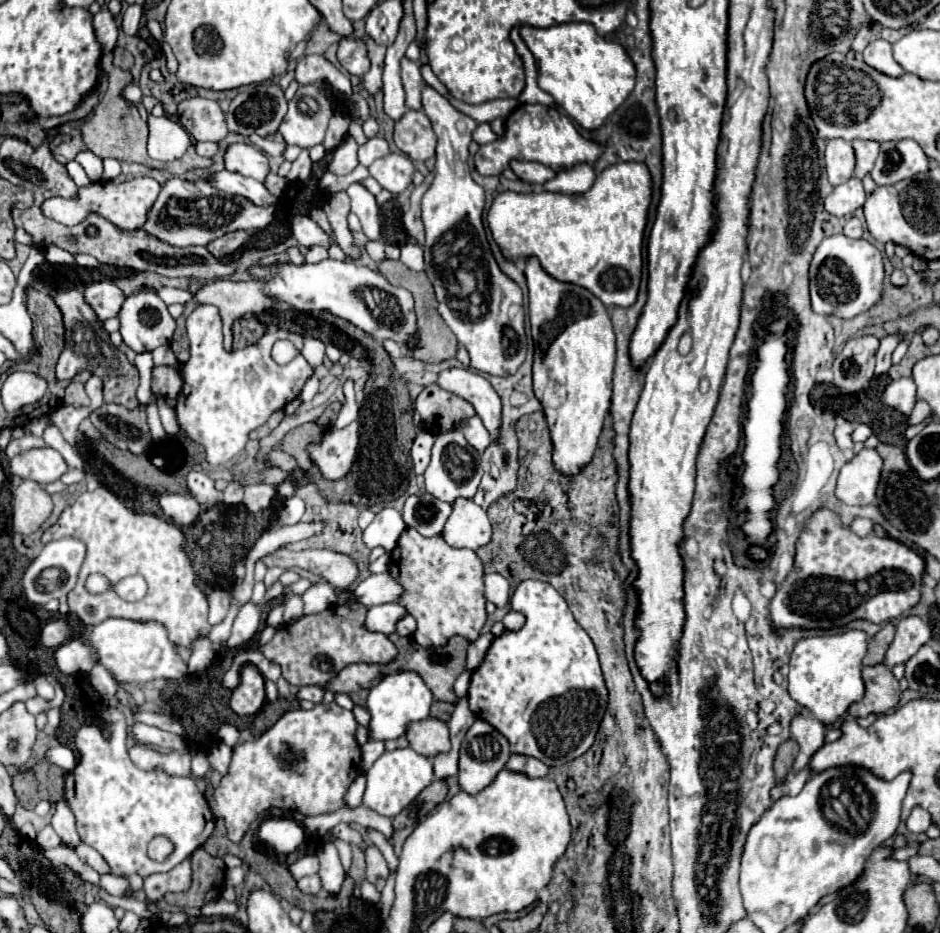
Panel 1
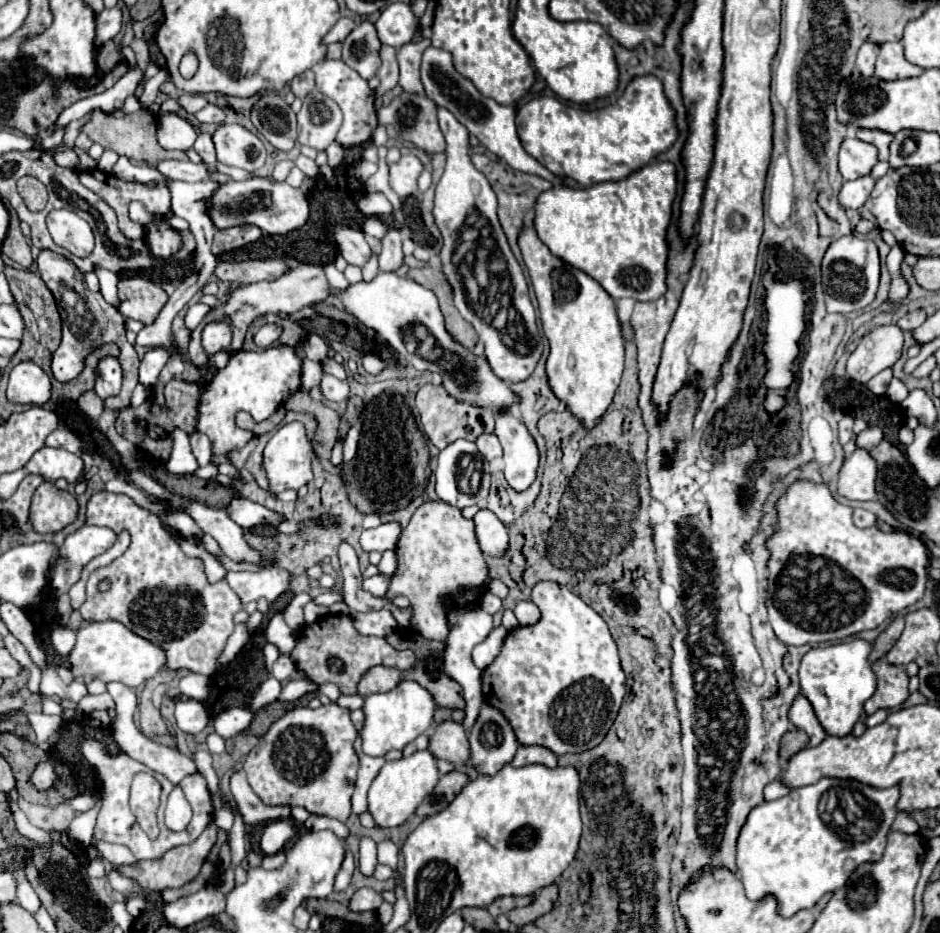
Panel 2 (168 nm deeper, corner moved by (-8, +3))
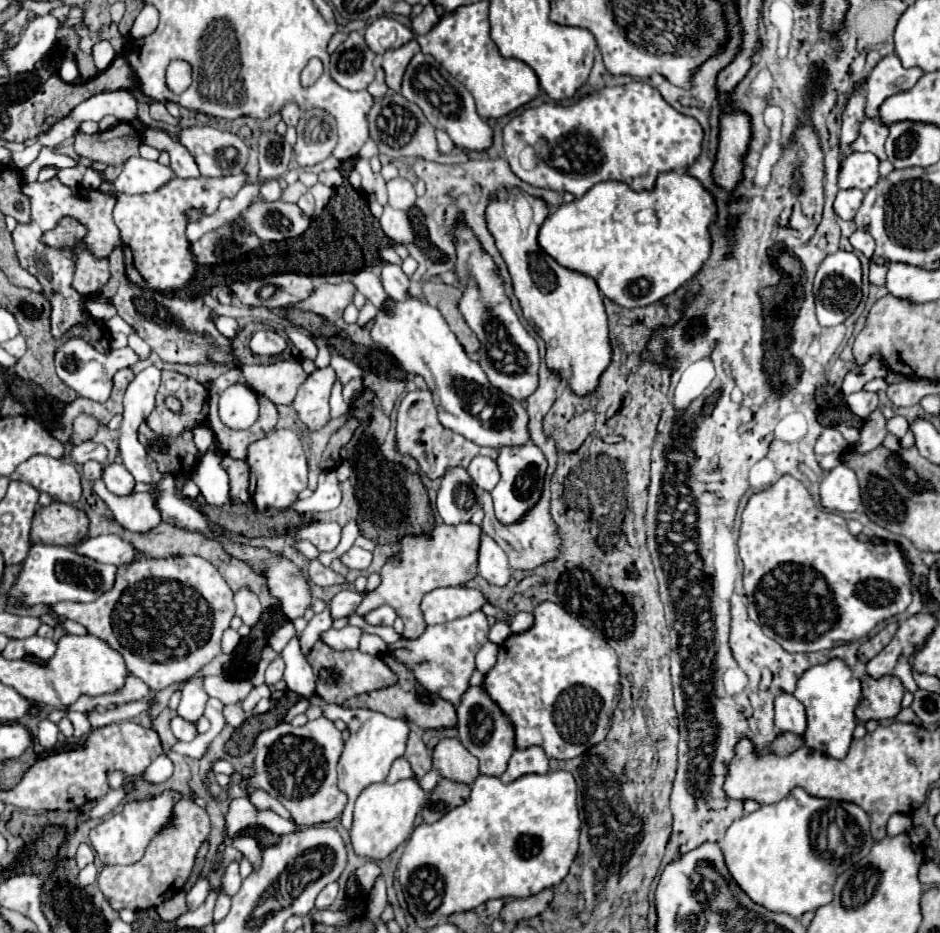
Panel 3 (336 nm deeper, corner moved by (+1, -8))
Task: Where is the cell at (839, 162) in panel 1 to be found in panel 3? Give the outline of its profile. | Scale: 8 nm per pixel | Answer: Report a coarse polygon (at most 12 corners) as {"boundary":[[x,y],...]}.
{"boundary":[[850,152],[838,186],[866,192],[878,180],[878,158]]}

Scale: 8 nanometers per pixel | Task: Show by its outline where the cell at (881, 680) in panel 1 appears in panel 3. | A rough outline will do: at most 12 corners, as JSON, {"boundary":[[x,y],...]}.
{"boundary":[[862,676],[858,722],[894,718],[904,686],[896,676]]}

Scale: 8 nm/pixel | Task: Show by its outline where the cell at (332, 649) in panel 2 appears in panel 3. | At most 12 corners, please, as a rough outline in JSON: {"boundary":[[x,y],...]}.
{"boundary":[[320,640],[308,662],[316,694],[342,706],[386,688],[398,676],[362,650]]}

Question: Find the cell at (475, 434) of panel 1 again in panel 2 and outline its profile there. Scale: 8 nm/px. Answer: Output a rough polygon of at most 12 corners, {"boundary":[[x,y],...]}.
{"boundary":[[481,435],[477,449],[487,461],[503,455],[497,435]]}

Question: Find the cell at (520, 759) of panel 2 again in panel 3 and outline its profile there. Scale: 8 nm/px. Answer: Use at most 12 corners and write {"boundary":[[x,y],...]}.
{"boundary":[[542,748],[514,750],[502,782],[524,774],[546,774],[548,758]]}

